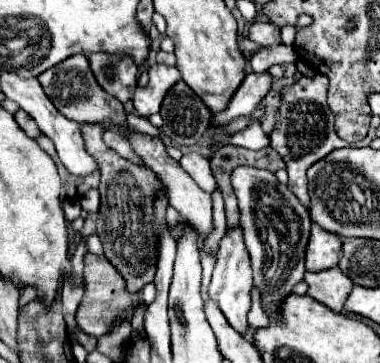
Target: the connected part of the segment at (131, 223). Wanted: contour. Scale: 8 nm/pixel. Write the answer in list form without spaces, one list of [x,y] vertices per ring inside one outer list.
[[[82,125],[82,135],[88,153],[94,155],[94,159],[100,165],[100,209],[98,209],[98,237],[104,245],[106,259],[120,271],[120,275],[126,279],[128,291],[138,293],[146,283],[154,279],[156,273],[156,261],[158,261],[158,235],[154,233],[154,197],[158,193],[164,193],[162,181],[158,181],[158,175],[150,171],[148,167],[134,165],[114,153],[110,147],[102,141],[104,129],[100,125]]]

